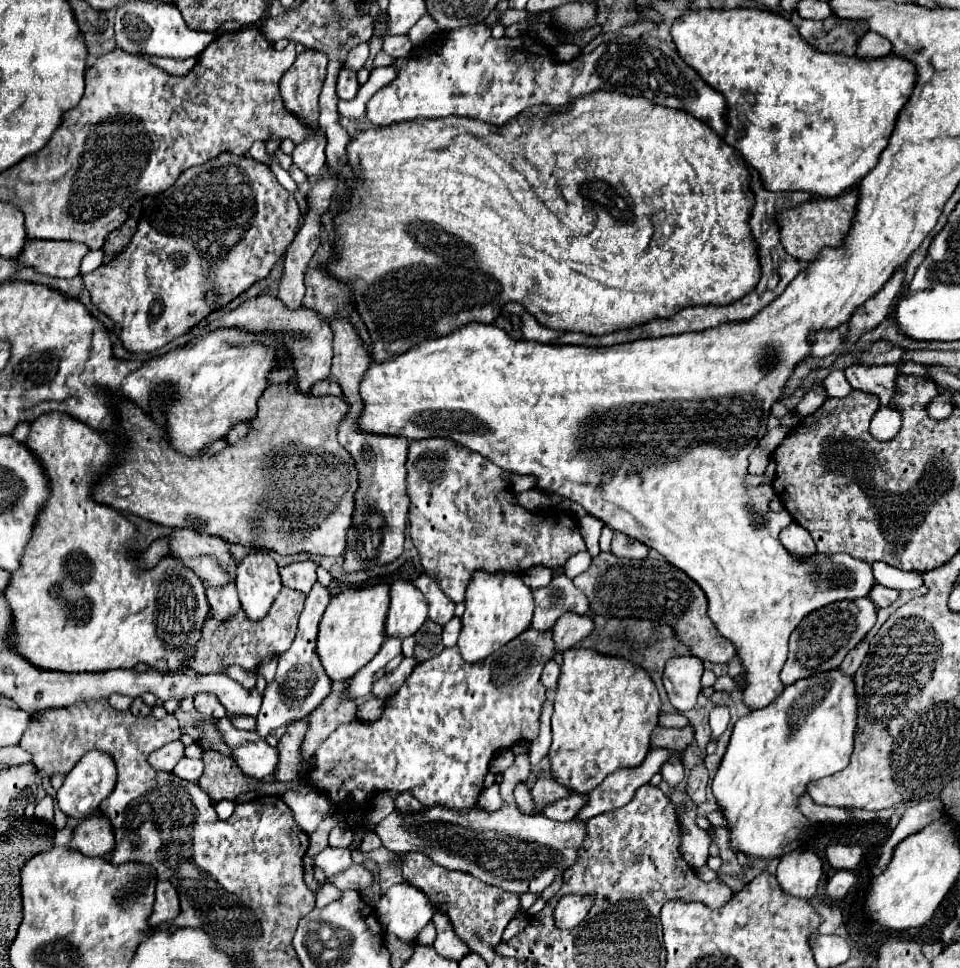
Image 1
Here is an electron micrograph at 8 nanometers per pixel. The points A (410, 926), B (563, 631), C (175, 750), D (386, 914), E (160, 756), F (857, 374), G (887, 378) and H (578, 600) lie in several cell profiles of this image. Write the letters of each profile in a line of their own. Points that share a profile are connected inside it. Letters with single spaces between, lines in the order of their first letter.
A D
B
C E
F G
H

